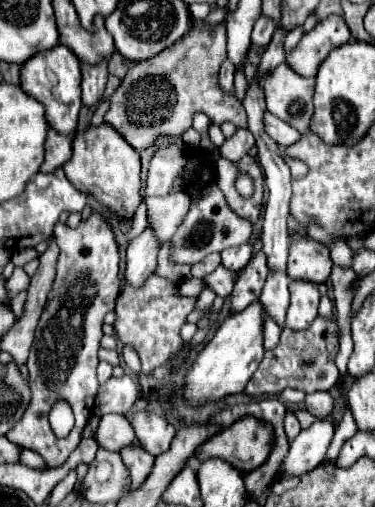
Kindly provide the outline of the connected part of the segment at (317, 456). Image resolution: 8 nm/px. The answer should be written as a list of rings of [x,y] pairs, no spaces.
[[[332,417],[316,419],[308,429],[300,431],[300,435],[292,441],[286,459],[282,461],[280,475],[304,475],[324,461],[324,455],[332,443],[336,431],[336,421]]]

